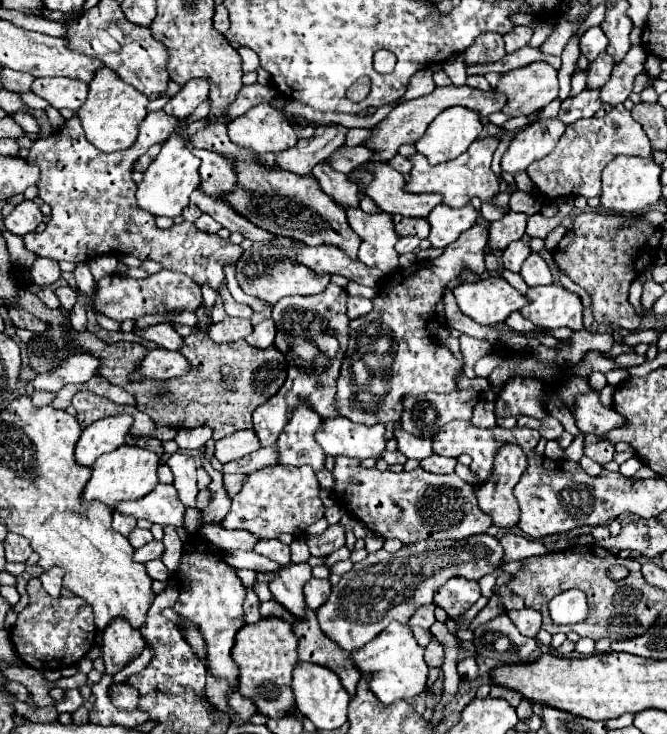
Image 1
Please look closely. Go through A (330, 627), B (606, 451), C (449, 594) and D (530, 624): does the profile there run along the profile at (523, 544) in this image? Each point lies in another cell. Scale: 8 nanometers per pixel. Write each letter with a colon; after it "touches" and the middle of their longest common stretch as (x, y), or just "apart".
A: touches (503, 550)
B: apart
C: apart
D: apart

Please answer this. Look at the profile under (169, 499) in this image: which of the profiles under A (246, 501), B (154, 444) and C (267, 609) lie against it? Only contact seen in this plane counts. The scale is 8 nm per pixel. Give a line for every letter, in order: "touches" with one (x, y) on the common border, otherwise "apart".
A: apart
B: apart
C: apart

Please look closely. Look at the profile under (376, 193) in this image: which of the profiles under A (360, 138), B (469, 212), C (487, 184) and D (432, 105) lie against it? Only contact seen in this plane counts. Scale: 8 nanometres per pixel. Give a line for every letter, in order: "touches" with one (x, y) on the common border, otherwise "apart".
A: apart
B: touches (433, 209)
C: touches (422, 193)
D: touches (379, 161)

